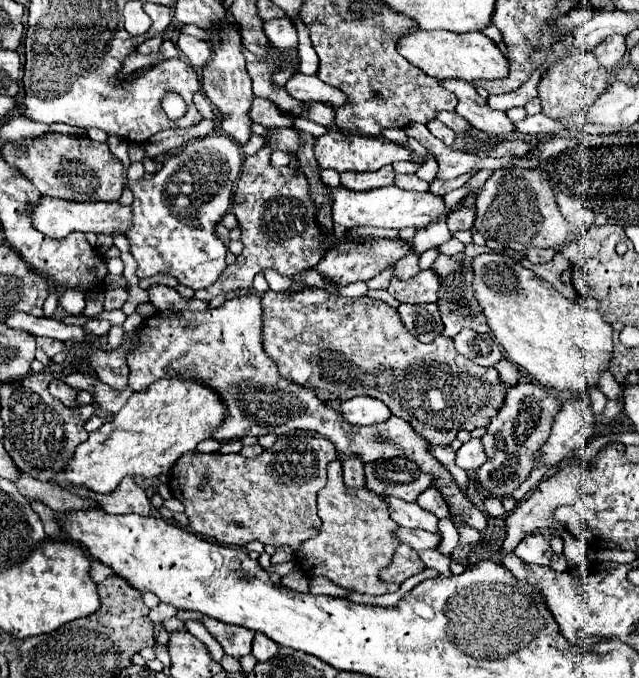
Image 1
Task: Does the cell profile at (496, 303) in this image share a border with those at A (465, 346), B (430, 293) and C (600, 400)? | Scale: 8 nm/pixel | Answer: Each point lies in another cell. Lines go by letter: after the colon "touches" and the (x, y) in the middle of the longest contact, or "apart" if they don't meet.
A: touches (497, 342)
B: apart
C: touches (589, 387)

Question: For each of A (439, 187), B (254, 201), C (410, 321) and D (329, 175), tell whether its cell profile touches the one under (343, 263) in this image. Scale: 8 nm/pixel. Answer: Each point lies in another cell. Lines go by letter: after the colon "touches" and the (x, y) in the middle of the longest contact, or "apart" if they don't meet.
A: apart
B: touches (337, 245)
C: apart
D: apart

